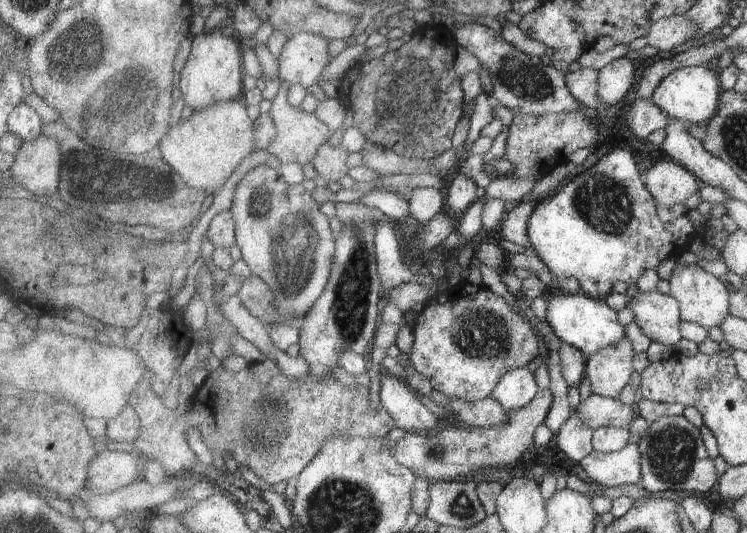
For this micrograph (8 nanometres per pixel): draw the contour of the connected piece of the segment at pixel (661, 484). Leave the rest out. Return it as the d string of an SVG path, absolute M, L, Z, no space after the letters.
M667 416L651 424L639 440L644 480L641 486L650 492L673 490L707 494L720 482L715 460L709 456L701 430L685 416Z

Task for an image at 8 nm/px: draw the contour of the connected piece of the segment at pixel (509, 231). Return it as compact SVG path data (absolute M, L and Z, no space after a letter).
M527 198L523 202L508 208L507 219L503 222L503 236L507 238L507 241L525 247L527 250L532 248L528 229L533 214L536 214L538 202L538 200Z

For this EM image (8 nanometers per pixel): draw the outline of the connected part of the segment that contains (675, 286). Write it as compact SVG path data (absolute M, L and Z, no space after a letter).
M677 264L669 280L669 286L670 295L682 305L683 321L709 328L721 325L731 315L731 287L725 280L706 272L699 264L691 264L683 268Z

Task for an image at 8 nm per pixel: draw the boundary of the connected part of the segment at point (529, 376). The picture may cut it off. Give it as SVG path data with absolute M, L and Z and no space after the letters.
M526 367L510 371L497 386L491 397L495 397L509 412L523 408L539 395L535 372Z

